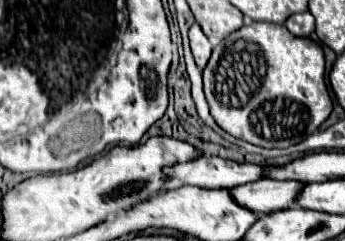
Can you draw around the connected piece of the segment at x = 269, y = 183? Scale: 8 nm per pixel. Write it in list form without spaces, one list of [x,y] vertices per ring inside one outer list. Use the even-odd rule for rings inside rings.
[[[258,180],[242,186],[230,188],[234,200],[238,200],[246,210],[254,210],[256,214],[268,214],[272,210],[282,210],[294,204],[298,190],[304,184],[298,182],[280,182],[280,180]]]

